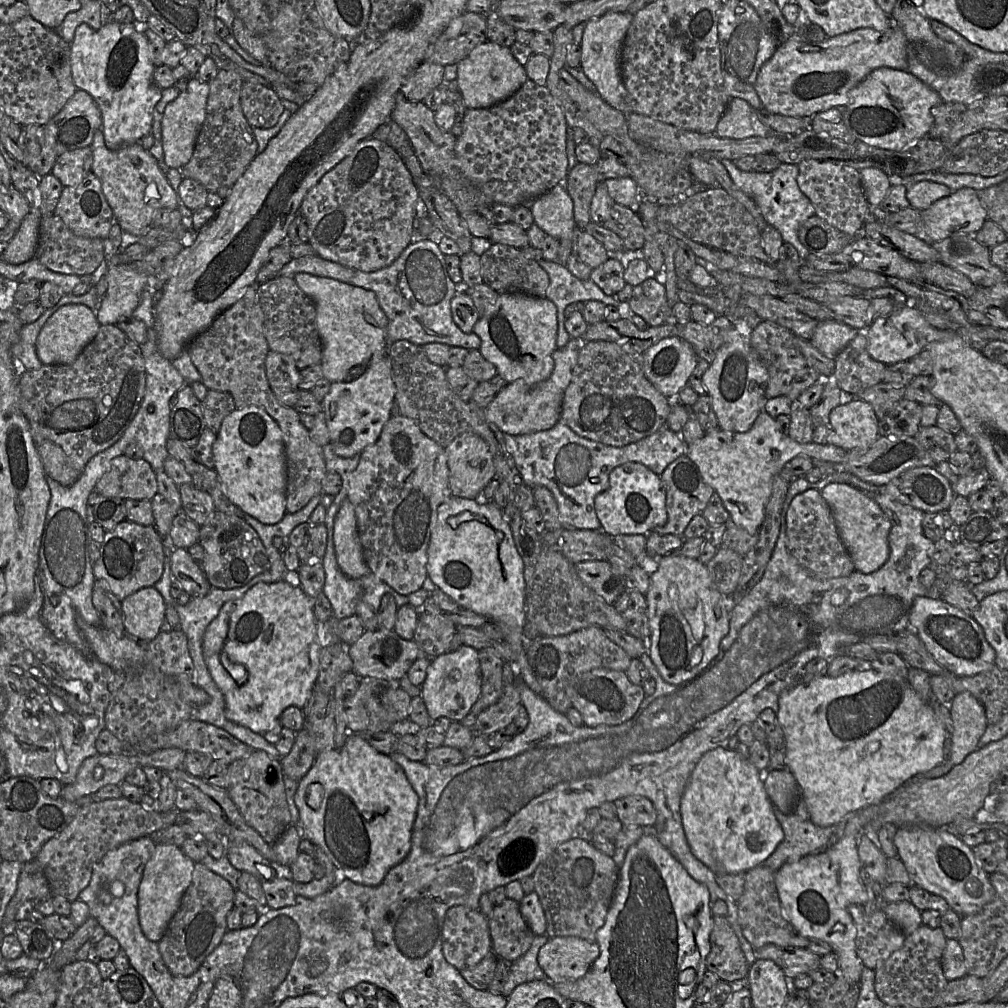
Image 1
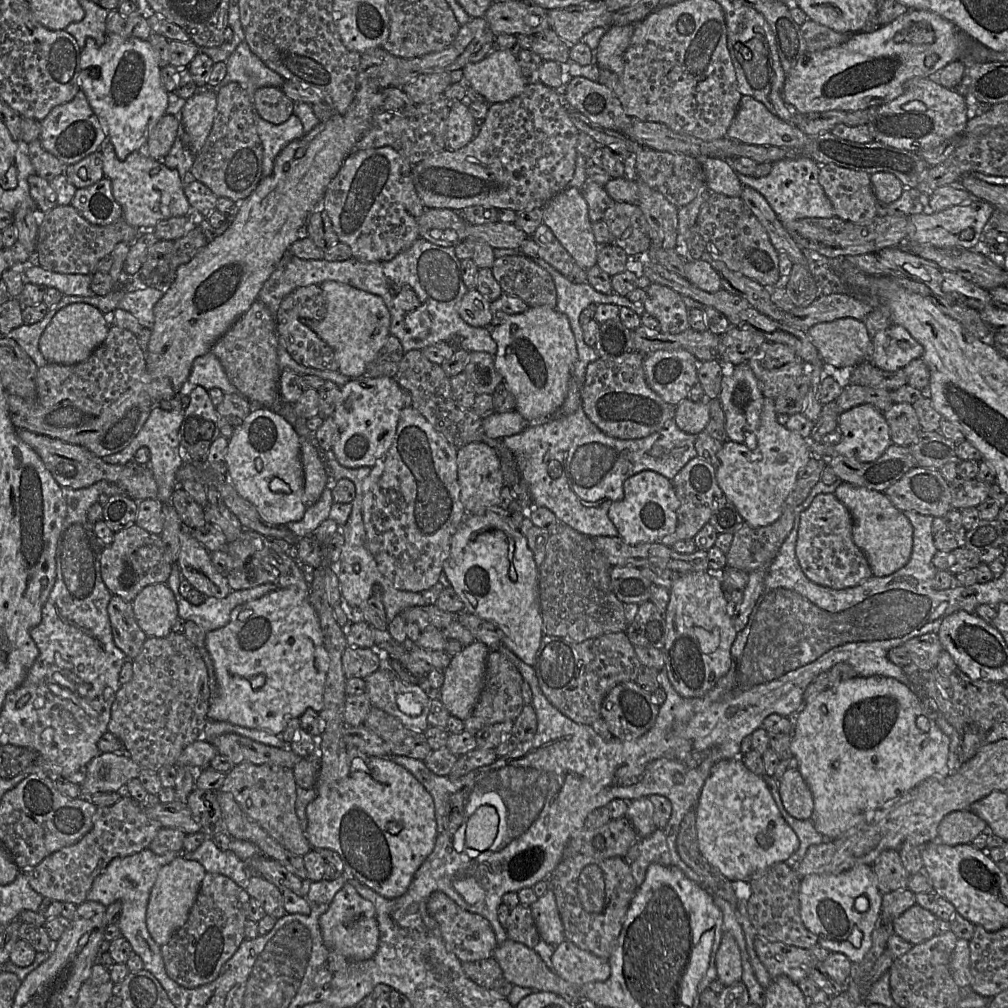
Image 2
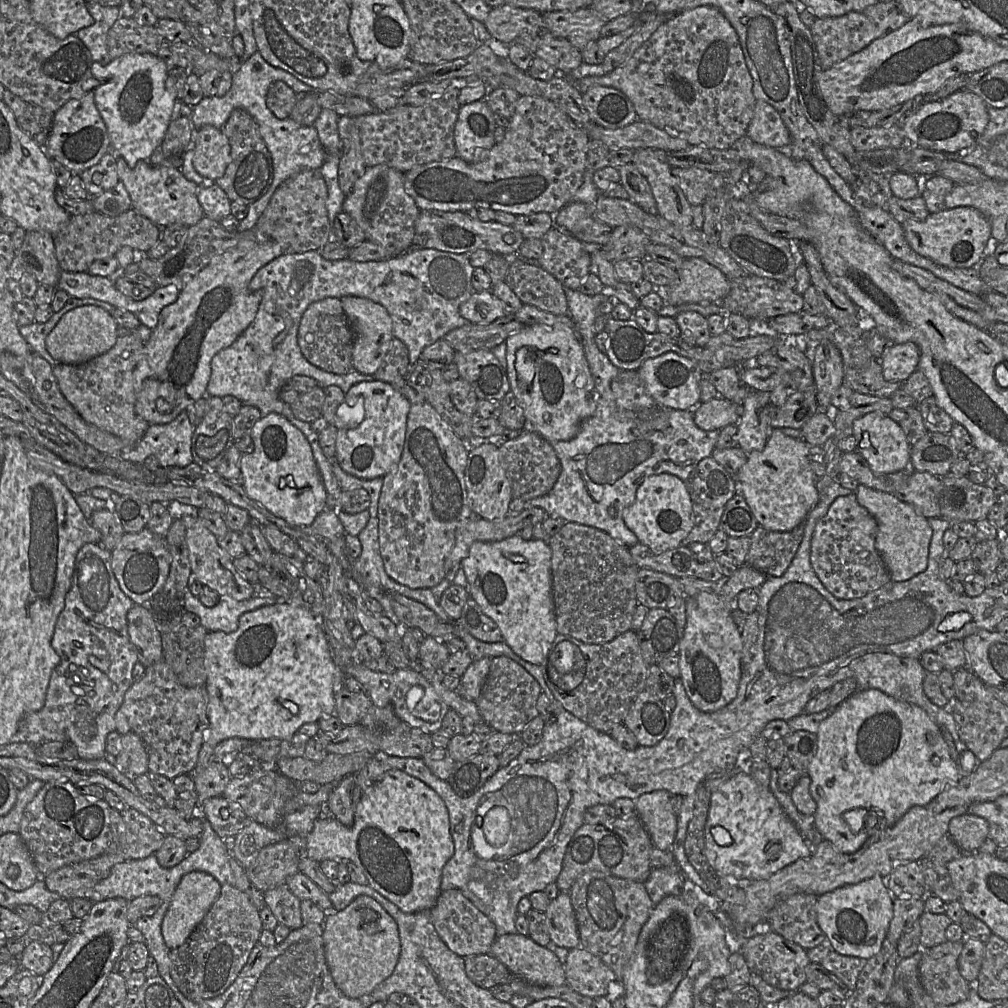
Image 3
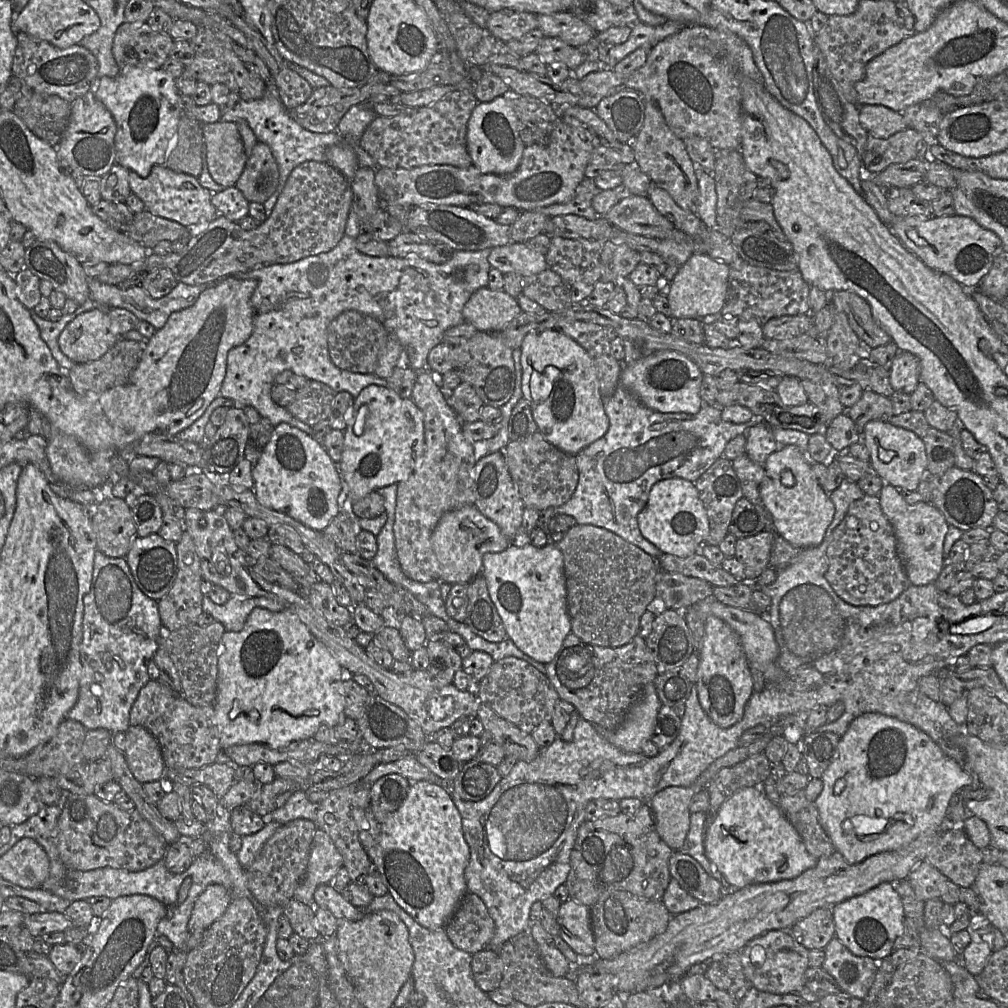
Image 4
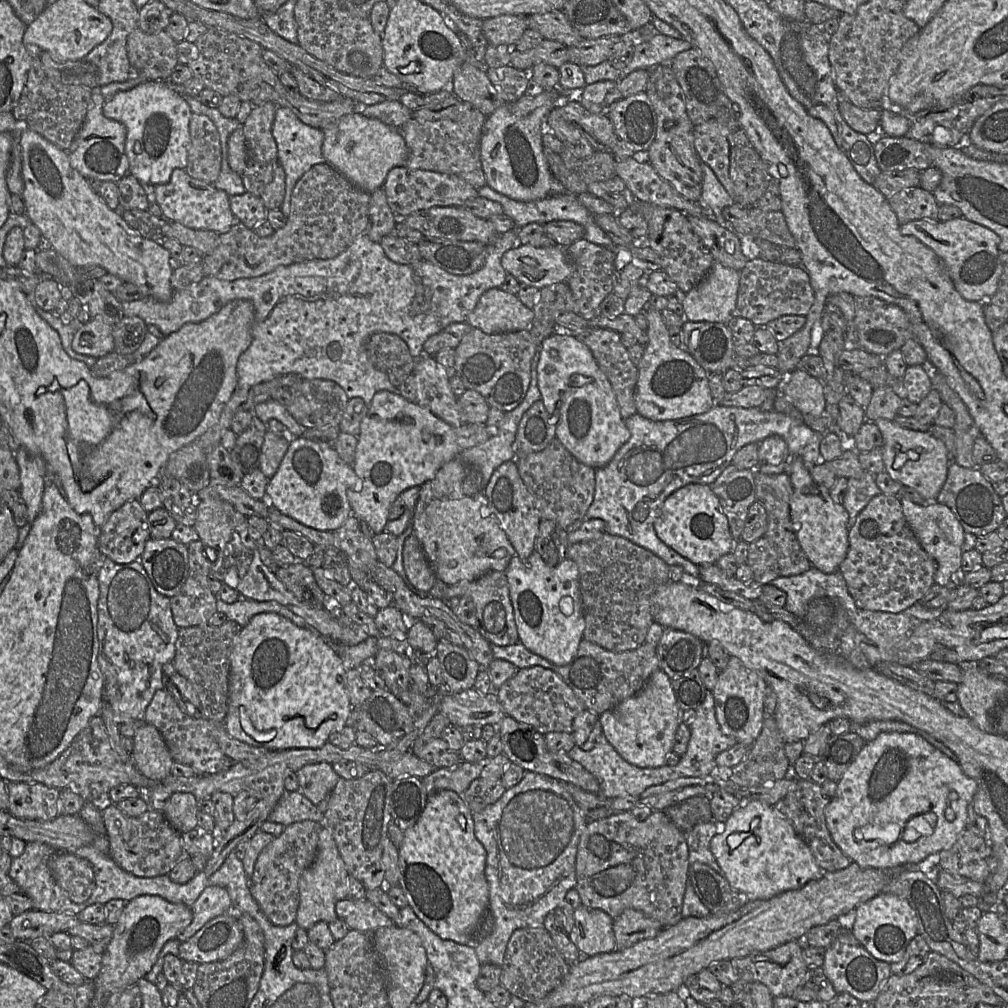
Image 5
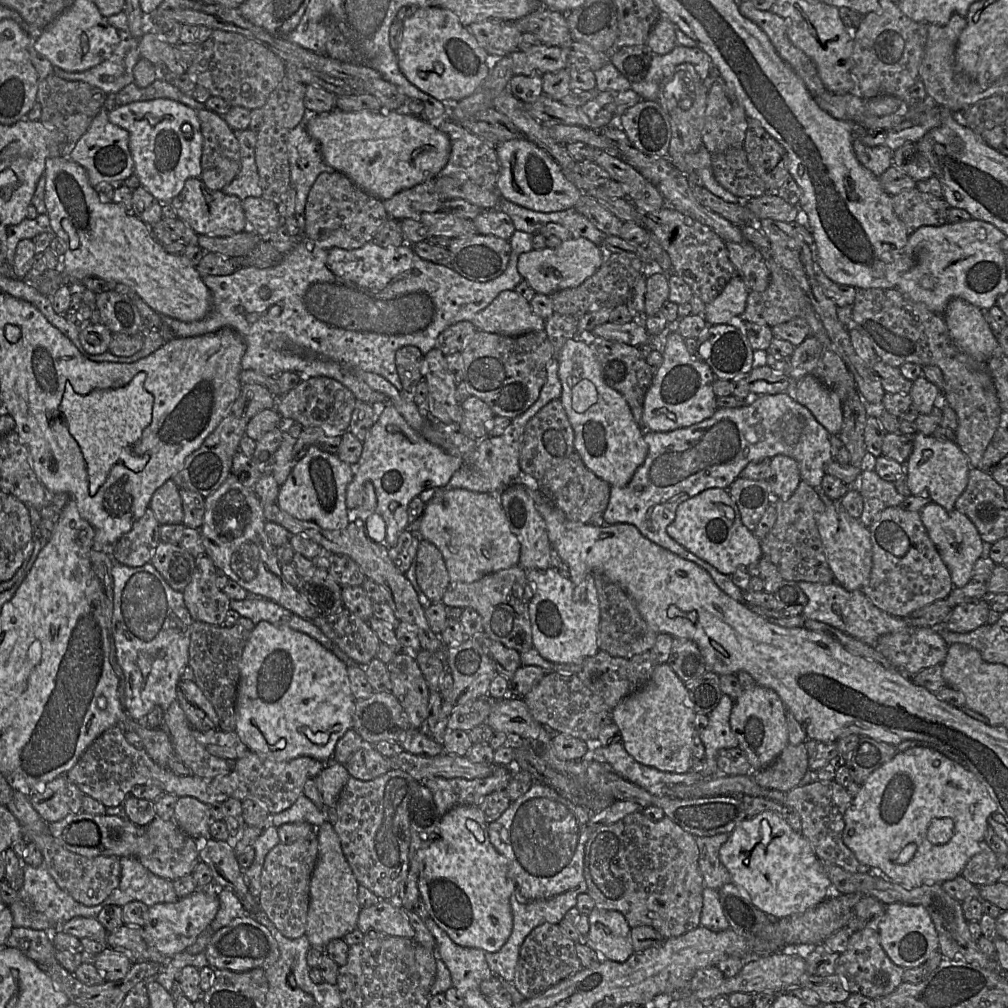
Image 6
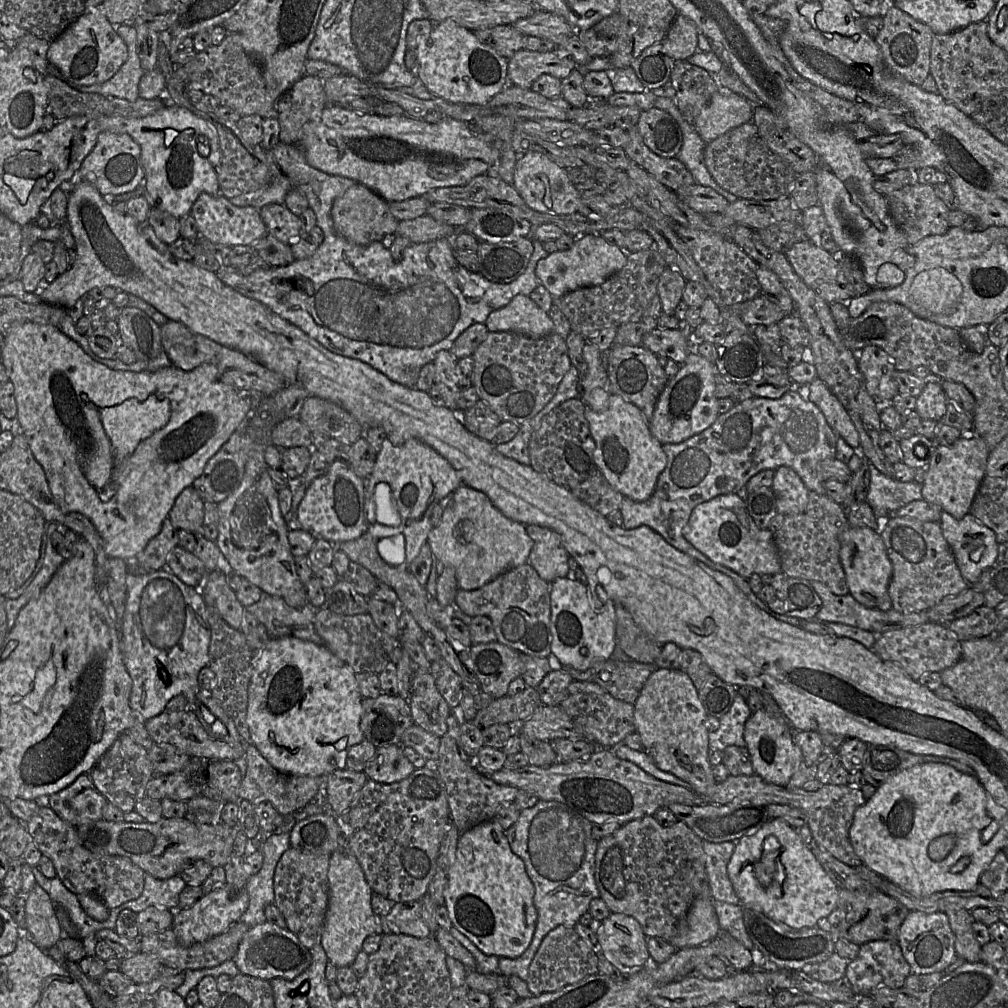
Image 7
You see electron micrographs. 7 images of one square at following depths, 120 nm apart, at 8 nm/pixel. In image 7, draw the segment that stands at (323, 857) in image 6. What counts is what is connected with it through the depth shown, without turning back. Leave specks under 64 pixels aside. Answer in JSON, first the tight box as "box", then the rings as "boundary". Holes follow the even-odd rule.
{"box":[321,849,389,967],"boundary":[[[346,849],[330,855],[328,869],[329,902],[326,913],[321,945],[328,960],[337,967],[350,967],[362,951],[364,940],[373,934],[389,934],[381,931],[380,916],[375,914],[371,899],[373,890],[354,856]]]}

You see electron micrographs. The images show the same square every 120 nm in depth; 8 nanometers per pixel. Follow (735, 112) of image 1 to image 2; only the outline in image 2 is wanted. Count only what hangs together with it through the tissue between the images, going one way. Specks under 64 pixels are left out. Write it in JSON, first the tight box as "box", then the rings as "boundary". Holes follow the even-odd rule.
{"box":[726,95,809,148],"boundary":[[[745,95],[726,137],[749,145],[790,148],[802,148],[809,140],[793,124],[779,119],[764,104]]]}

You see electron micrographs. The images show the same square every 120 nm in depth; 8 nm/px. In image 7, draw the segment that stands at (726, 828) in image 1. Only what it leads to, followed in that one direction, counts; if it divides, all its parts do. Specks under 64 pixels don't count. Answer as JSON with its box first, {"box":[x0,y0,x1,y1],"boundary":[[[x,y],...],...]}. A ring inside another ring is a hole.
{"box":[727,818,840,929],"boundary":[[[772,818],[754,834],[733,842],[736,843],[735,850],[727,870],[742,907],[761,912],[768,918],[792,929],[817,927],[835,909],[840,888],[803,842],[797,829],[786,821],[781,818]]]}

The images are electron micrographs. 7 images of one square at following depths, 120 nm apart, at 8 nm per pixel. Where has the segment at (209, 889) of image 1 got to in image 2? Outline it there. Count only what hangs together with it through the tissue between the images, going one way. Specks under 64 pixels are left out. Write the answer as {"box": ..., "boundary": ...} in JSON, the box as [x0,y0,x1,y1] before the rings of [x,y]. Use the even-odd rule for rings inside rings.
{"box":[160,872,250,988],"boundary":[[[206,872],[187,921],[173,934],[167,944],[160,946],[168,976],[185,988],[197,988],[214,981],[223,965],[246,939],[245,922],[248,918],[249,900],[250,895],[247,891],[230,878]]]}

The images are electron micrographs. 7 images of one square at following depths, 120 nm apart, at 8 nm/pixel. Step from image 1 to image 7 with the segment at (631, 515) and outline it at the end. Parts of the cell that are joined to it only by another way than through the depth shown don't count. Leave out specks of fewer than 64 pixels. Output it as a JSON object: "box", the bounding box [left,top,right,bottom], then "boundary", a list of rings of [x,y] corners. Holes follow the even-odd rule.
{"box":[683,494,782,580],"boundary":[[[739,494],[719,495],[697,505],[683,529],[683,536],[708,559],[729,568],[745,580],[754,574],[782,572],[774,533],[755,524]]]}

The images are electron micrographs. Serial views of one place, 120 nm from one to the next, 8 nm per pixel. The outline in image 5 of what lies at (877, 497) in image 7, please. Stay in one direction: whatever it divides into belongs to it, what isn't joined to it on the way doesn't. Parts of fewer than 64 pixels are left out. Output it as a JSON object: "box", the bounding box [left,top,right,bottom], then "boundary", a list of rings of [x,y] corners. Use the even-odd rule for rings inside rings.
{"box":[842,471,882,527],"boundary":[[[864,471],[860,476],[848,479],[848,490],[842,505],[849,514],[849,527],[854,524],[858,514],[870,500],[882,494],[875,482],[875,476]]]}

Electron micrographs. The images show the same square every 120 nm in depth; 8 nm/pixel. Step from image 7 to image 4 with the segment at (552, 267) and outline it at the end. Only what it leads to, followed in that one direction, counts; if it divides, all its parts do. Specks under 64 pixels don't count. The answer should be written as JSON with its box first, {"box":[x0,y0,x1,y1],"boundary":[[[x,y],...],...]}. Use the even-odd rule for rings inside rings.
{"box":[488,243,548,277],"boundary":[[[526,243],[494,247],[488,261],[492,268],[503,274],[514,273],[522,277],[548,269],[545,255],[532,250]]]}

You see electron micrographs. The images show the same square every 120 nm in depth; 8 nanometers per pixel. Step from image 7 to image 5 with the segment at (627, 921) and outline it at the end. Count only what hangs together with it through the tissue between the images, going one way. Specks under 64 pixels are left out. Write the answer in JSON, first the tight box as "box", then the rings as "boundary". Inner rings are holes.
{"box":[568,904,616,956],"boundary":[[[582,904],[574,909],[574,921],[568,936],[581,954],[595,956],[616,950],[614,919],[608,913]]]}

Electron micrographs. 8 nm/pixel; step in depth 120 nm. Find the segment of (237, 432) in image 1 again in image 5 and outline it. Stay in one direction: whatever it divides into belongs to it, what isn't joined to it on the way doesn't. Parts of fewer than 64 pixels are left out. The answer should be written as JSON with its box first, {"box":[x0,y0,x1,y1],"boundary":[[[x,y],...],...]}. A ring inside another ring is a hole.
{"box":[266,436,362,532],"boundary":[[[298,436],[290,440],[276,473],[269,478],[266,497],[272,507],[303,525],[319,531],[333,532],[351,515],[347,497],[351,488],[360,491],[362,483],[356,477],[352,466],[347,465],[336,450]]]}

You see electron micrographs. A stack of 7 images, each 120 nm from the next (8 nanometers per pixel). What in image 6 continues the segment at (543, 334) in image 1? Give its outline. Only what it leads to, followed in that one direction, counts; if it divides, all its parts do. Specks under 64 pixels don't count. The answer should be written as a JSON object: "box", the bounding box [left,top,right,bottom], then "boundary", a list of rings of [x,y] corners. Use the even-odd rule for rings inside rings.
{"box":[555,338,648,487],"boundary":[[[579,338],[569,339],[555,357],[562,385],[559,399],[575,433],[576,452],[588,469],[611,486],[623,487],[627,485],[636,470],[644,463],[648,454],[648,445],[644,439],[644,430],[646,429],[636,423],[631,408],[623,395],[607,383],[589,341]]]}

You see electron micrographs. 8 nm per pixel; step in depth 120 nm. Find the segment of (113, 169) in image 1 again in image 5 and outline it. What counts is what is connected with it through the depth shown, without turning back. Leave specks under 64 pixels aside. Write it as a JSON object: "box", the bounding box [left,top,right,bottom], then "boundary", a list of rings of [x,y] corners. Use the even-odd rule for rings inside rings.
{"box":[147,169,236,234],"boundary":[[[174,169],[167,183],[147,188],[150,196],[161,208],[163,217],[170,222],[219,234],[228,232],[236,222],[236,217],[230,208],[230,195],[213,184],[191,177],[184,169]]]}

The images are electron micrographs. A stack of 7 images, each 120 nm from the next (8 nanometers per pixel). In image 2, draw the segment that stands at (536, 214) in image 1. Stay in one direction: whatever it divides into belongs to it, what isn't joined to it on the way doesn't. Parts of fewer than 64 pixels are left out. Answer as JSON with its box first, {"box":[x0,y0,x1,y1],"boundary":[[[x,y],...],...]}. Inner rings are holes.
{"box":[542,187,598,271],"boundary":[[[567,187],[542,207],[542,224],[549,227],[578,266],[587,271],[597,264],[598,244],[592,233],[587,203],[579,189]]]}

